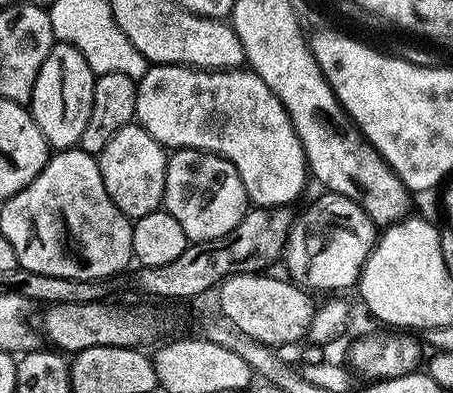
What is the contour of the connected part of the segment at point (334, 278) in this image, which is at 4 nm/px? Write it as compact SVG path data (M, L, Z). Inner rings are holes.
M321 192L302 214L294 217L285 239L283 263L289 269L288 277L306 291L345 292L343 290L348 286L356 287L361 268L373 250L374 241L375 224L360 201L342 194Z

